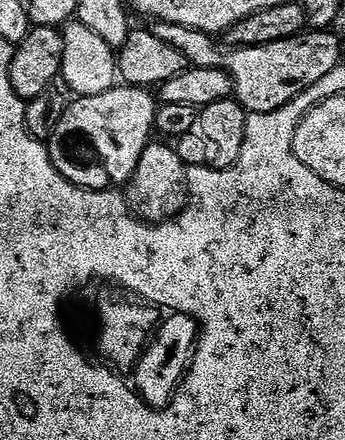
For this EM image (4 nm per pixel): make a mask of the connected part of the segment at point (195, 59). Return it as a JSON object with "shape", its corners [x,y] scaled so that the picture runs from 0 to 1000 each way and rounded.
{"shape":[[[449,45],[435,61],[458,93],[481,93],[481,102],[504,102],[516,120],[545,134],[557,152],[632,152],[658,161],[672,177],[678,223],[710,252],[745,261],[803,252],[852,220],[864,220],[899,193],[933,184],[945,145],[939,145],[942,73],[896,68],[858,77],[846,86],[800,91],[754,105],[687,105],[649,127],[649,116],[623,98],[617,82],[597,70],[565,70],[528,57]]]}

